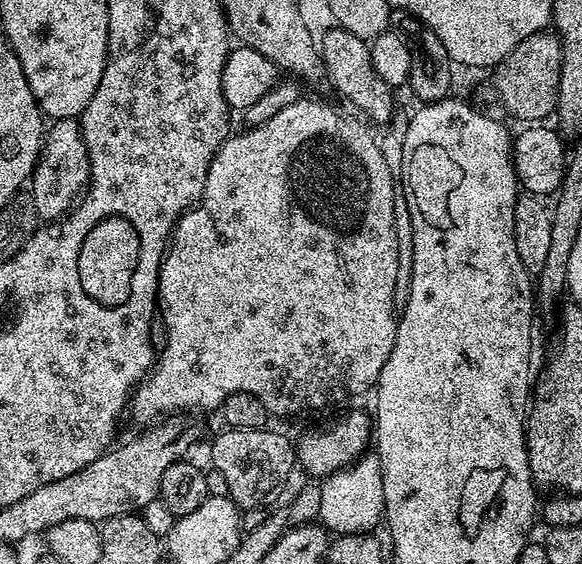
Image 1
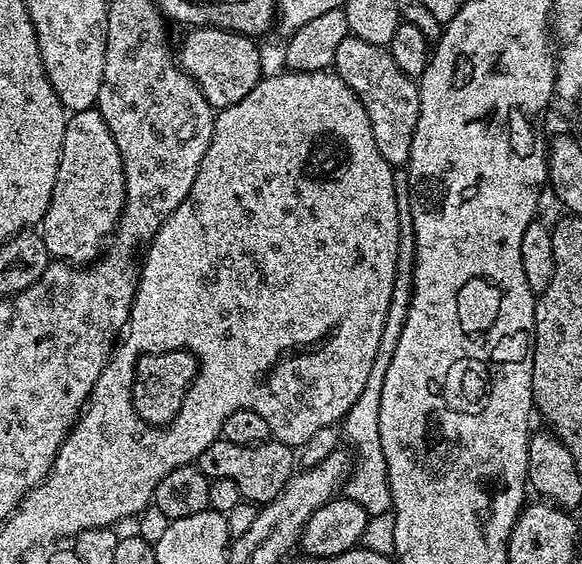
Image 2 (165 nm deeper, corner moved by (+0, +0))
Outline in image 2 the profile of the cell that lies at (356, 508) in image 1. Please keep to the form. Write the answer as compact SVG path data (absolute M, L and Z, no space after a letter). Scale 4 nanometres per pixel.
M411 222L400 225L398 238L398 266L394 274L394 290L390 294L390 306L386 314L386 326L382 326L382 338L378 342L378 354L374 354L374 366L370 366L370 378L366 378L366 386L362 394L358 394L358 402L350 406L350 410L342 421L342 436L347 447L354 453L354 467L342 492L345 497L358 502L368 511L369 516L386 514L392 510L392 491L388 481L386 458L382 454L382 446L378 438L378 406L382 406L382 382L386 382L386 369L390 366L390 358L394 358L394 349L398 347L398 338L402 338L402 326L406 326L408 311L412 305L412 275L416 265L416 235Z

